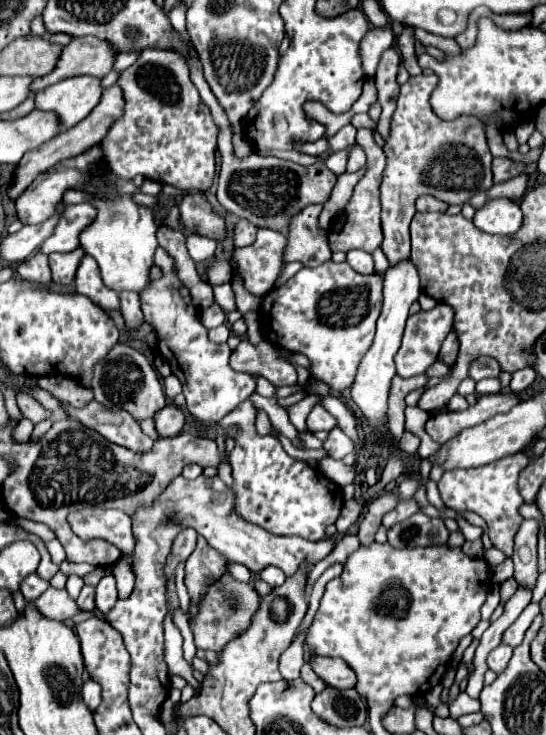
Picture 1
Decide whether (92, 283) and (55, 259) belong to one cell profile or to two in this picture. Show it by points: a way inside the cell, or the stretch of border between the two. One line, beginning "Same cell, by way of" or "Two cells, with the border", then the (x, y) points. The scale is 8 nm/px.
Two cells, with the border (72, 284), (76, 272), (78, 271), (78, 266), (80, 265), (80, 262), (82, 261), (82, 258), (85, 256), (85, 254)

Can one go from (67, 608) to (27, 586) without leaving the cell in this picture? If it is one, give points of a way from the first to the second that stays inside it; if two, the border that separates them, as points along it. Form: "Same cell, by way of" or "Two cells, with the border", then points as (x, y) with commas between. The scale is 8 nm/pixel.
Two cells, with the border (33, 602), (34, 600), (36, 600), (36, 598), (38, 598), (38, 596), (40, 596), (40, 594), (43, 594), (50, 586)

